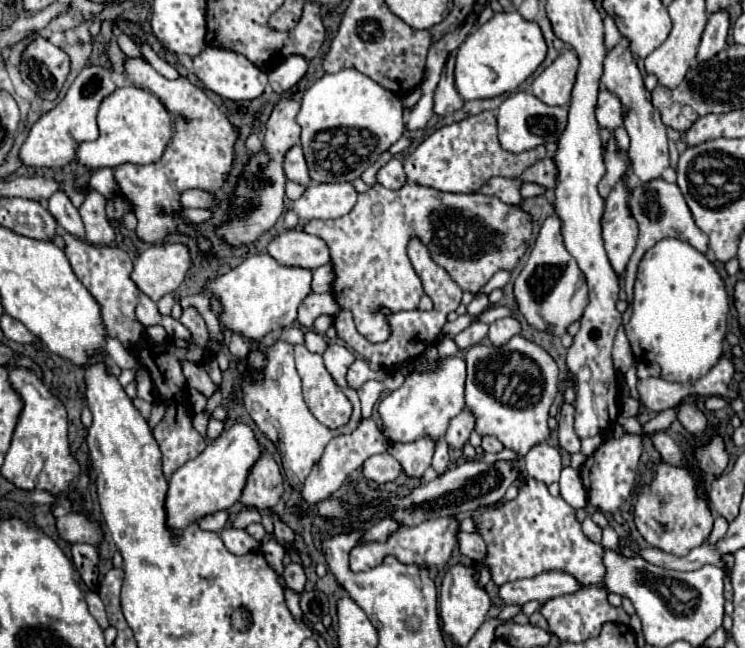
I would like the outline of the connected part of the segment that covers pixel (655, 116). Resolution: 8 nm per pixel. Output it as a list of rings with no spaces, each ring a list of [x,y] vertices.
[[[621,38],[605,56],[603,62],[603,76],[601,84],[615,94],[625,106],[627,106],[627,116],[625,116],[625,128],[631,136],[631,146],[629,146],[629,160],[633,162],[633,174],[639,176],[641,182],[649,182],[653,178],[659,178],[661,172],[669,166],[669,152],[667,152],[667,126],[661,122],[659,110],[651,104],[651,92],[643,84],[643,76],[633,60],[631,54],[631,42],[627,38]]]

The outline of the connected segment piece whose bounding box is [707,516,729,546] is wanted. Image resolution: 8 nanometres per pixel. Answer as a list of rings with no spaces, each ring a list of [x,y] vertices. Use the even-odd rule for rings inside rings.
[[[717,516],[715,518],[715,528],[713,528],[713,532],[711,532],[711,536],[707,538],[707,544],[711,544],[711,546],[715,546],[723,536],[725,536],[725,532],[727,532],[727,522],[725,522],[725,518],[721,518],[721,516]]]

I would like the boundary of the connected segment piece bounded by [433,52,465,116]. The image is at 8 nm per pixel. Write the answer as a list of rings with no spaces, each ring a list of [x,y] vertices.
[[[455,52],[449,54],[447,58],[447,64],[445,64],[445,70],[441,74],[441,80],[437,84],[437,92],[435,92],[435,114],[453,114],[457,112],[465,100],[459,96],[457,88],[455,88]]]

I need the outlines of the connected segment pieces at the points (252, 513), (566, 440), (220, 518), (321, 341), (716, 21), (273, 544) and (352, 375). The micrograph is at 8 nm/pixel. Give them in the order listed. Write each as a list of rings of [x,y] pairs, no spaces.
[[[243,508],[237,516],[237,520],[233,522],[235,528],[247,528],[251,522],[261,522],[261,512],[255,508]]]
[[[567,388],[565,394],[565,404],[561,408],[561,416],[559,416],[559,446],[563,450],[567,450],[569,454],[577,454],[581,450],[581,442],[579,442],[579,436],[575,434],[573,430],[573,414],[575,414],[575,408],[573,408],[573,400],[575,400],[575,390],[573,388]]]
[[[221,510],[221,512],[215,512],[215,514],[209,514],[205,518],[199,520],[199,526],[203,530],[211,530],[211,532],[221,532],[225,528],[225,522],[227,522],[229,514],[227,510]]]
[[[307,330],[307,332],[305,332],[305,346],[307,346],[311,352],[315,352],[315,354],[323,354],[329,344],[327,344],[325,336],[321,336],[321,334],[313,332],[313,330]]]
[[[727,10],[713,12],[707,20],[697,52],[697,60],[705,62],[705,58],[713,58],[713,54],[721,52],[727,44],[727,34],[729,34],[729,12]]]
[[[271,538],[271,540],[263,542],[259,550],[265,554],[269,566],[273,566],[273,570],[277,570],[277,574],[279,574],[279,578],[281,578],[281,572],[283,572],[283,564],[281,564],[281,560],[283,560],[283,556],[285,556],[283,546],[281,546],[275,538]]]
[[[357,358],[357,360],[351,364],[349,372],[347,372],[347,382],[349,382],[349,386],[355,388],[355,390],[361,388],[367,380],[382,380],[386,377],[384,371],[371,370],[369,364],[367,364],[367,360],[363,360],[363,358]]]

